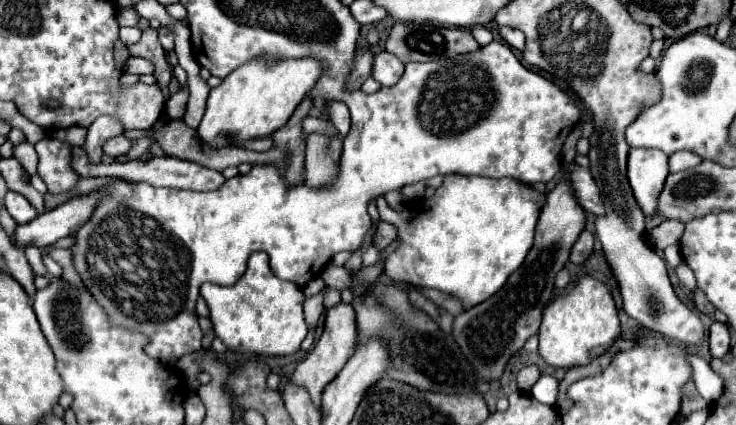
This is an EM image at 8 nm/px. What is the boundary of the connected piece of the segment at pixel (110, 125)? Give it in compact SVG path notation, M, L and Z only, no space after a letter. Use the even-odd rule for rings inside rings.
M102 115L100 119L96 119L96 123L92 123L92 127L88 129L88 137L86 137L86 153L90 157L92 163L100 163L102 159L102 145L120 135L124 129L120 127L120 123L116 123L116 119Z

